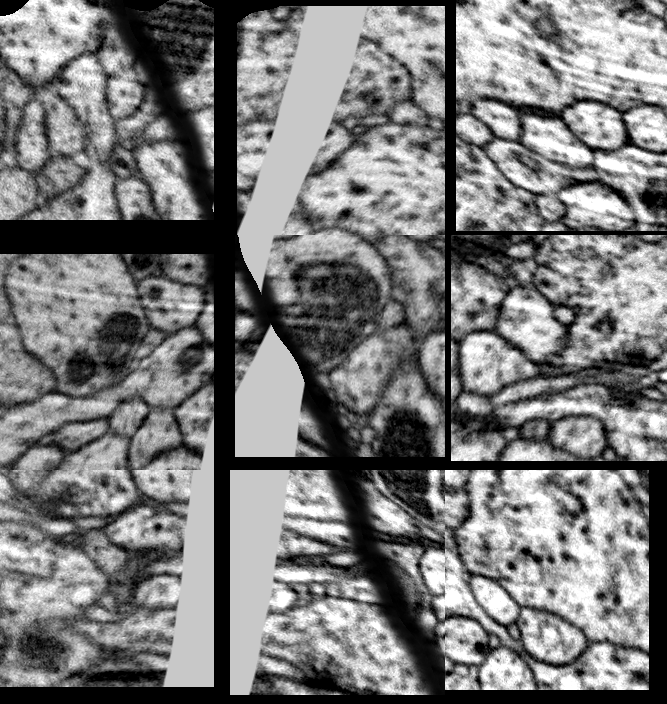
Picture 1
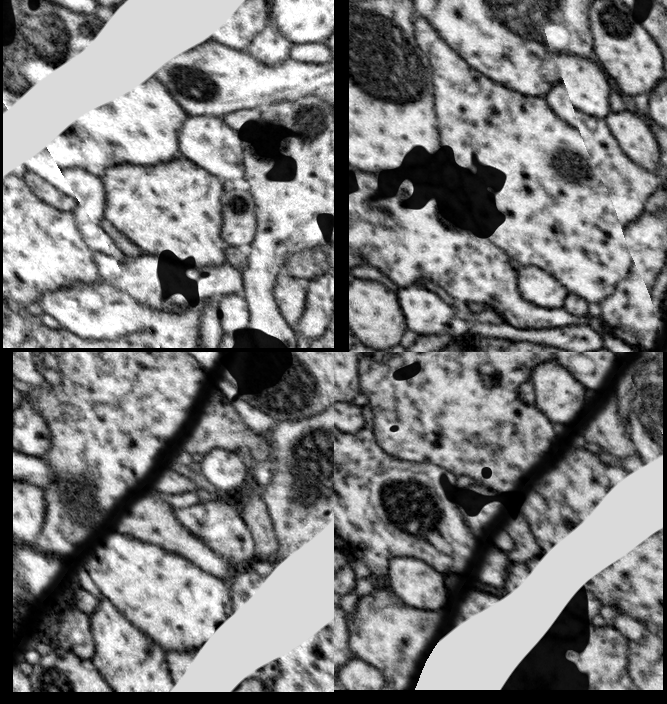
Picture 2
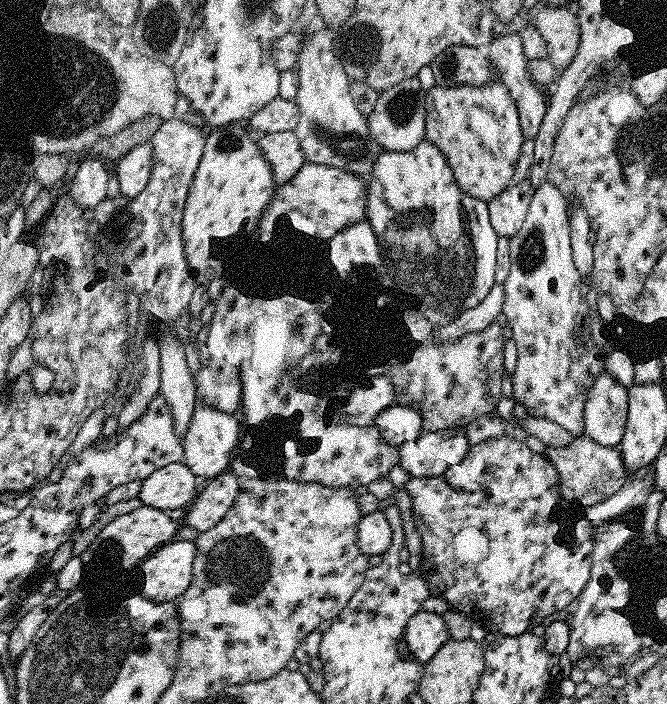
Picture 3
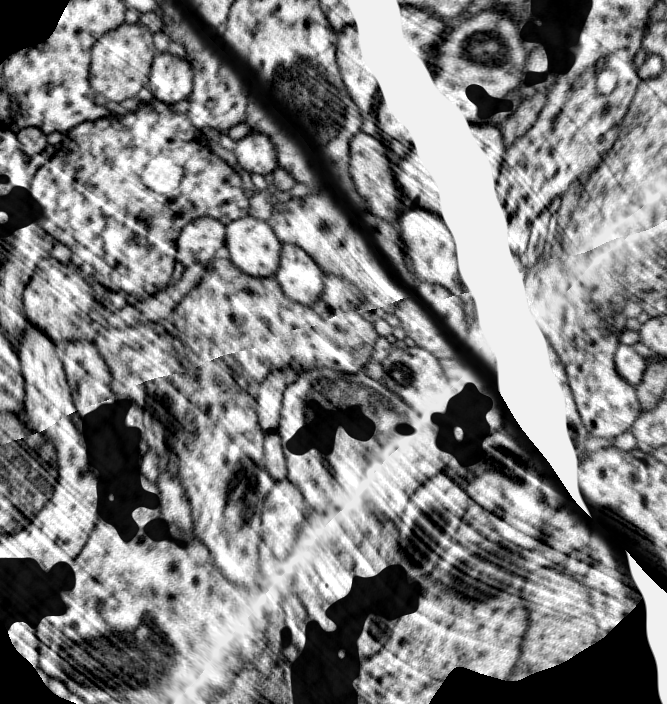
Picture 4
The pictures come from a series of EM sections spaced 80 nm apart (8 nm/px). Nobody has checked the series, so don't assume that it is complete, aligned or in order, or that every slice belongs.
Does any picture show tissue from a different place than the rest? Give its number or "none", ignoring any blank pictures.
none

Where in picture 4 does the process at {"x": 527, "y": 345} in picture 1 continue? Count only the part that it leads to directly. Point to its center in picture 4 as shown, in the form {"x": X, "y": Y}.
{"x": 201, "y": 242}

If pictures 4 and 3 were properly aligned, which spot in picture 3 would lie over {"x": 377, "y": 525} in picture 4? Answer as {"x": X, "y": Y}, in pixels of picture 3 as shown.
{"x": 440, "y": 142}

